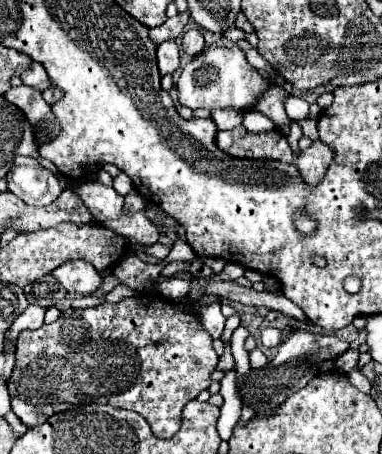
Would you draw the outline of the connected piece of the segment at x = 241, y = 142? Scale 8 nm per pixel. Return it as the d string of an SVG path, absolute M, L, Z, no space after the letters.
M244 127L218 131L216 145L220 151L240 159L272 159L286 163L294 161L286 135L278 129L266 133L250 133Z

